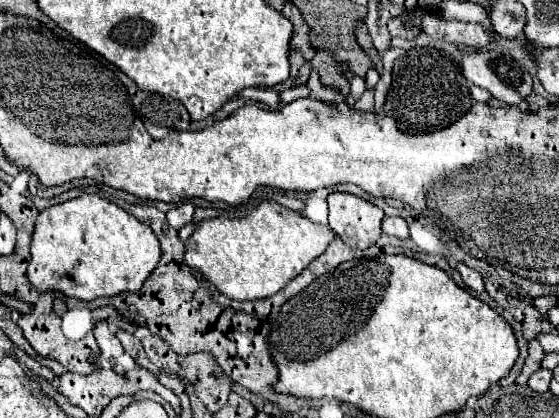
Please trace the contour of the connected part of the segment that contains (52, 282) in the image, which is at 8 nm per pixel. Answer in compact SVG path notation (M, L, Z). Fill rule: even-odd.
M82 194L74 200L50 206L40 212L30 244L32 260L28 264L28 280L38 290L60 290L78 300L94 300L100 296L118 296L122 292L138 292L144 280L160 262L160 244L148 224L136 220L132 214L94 194Z

